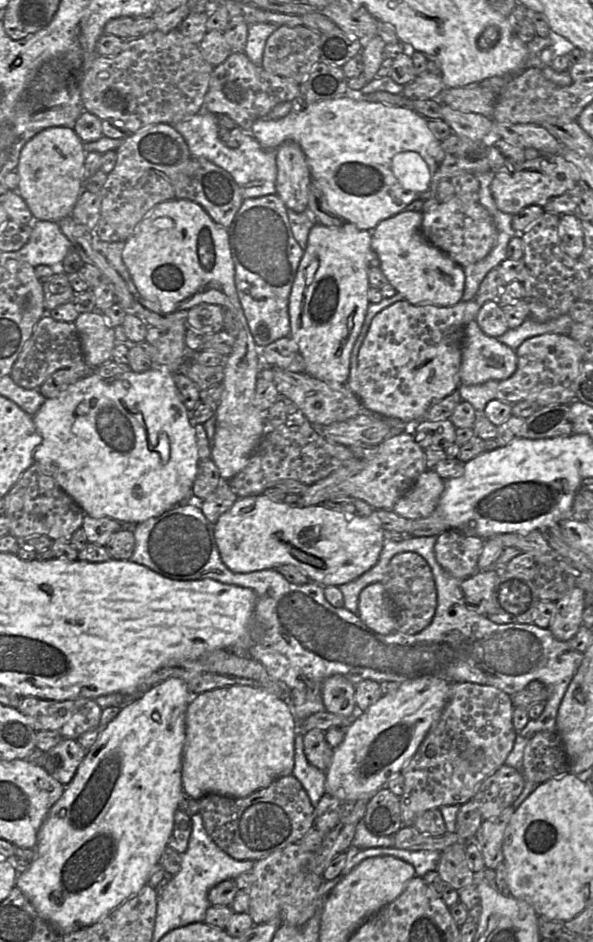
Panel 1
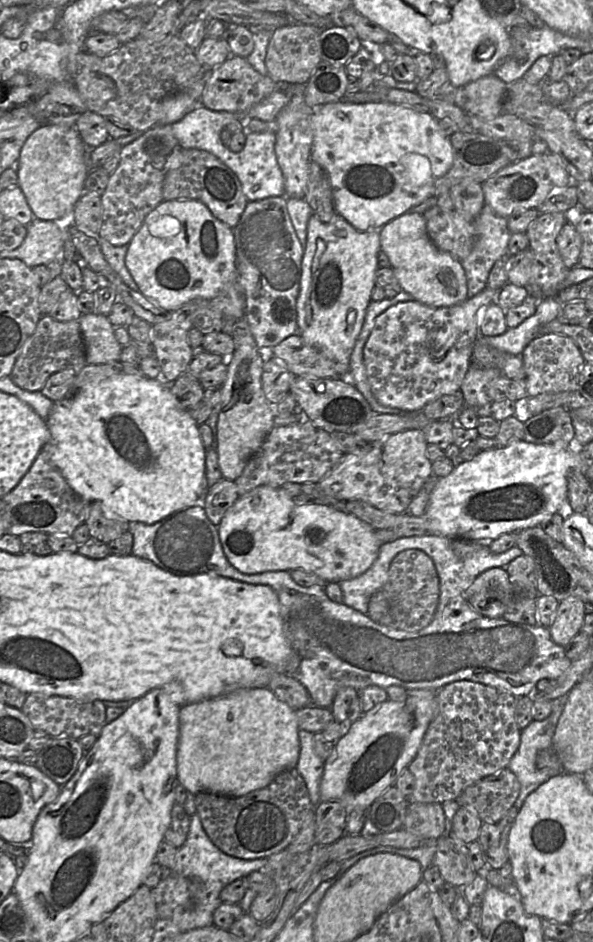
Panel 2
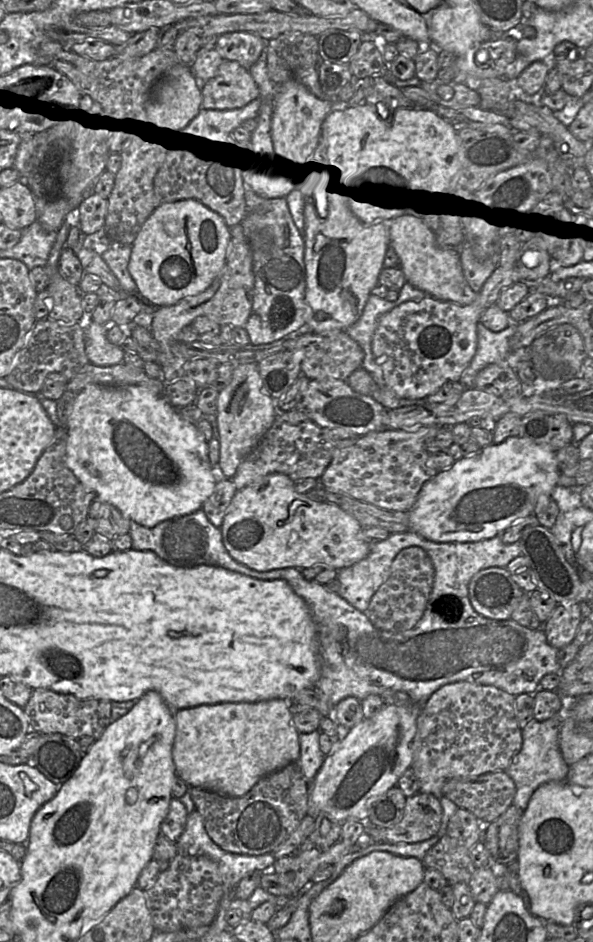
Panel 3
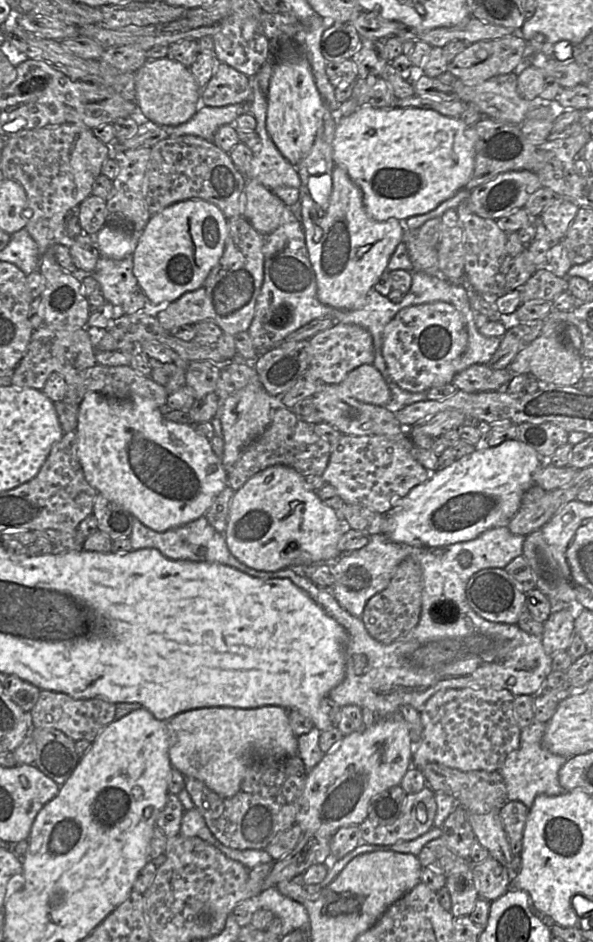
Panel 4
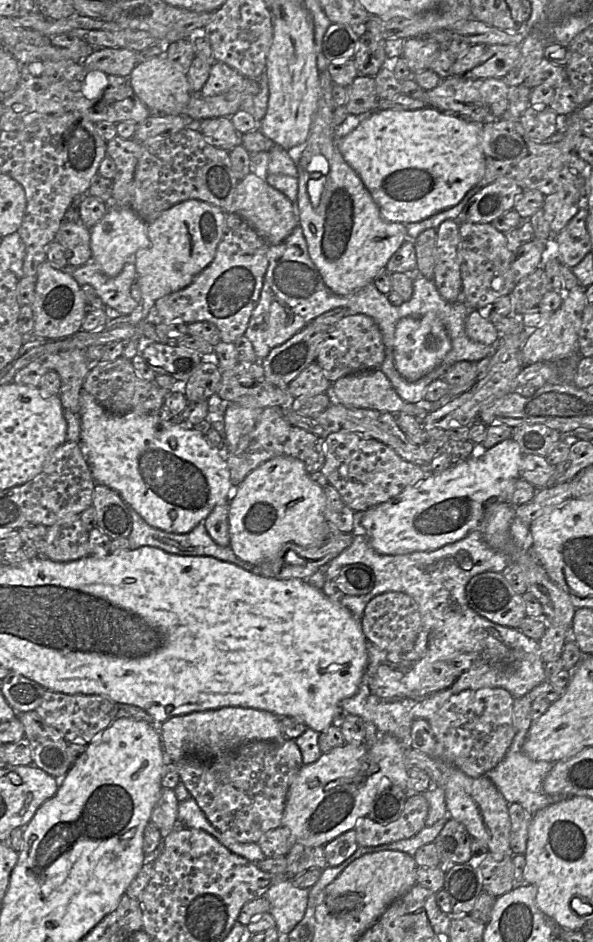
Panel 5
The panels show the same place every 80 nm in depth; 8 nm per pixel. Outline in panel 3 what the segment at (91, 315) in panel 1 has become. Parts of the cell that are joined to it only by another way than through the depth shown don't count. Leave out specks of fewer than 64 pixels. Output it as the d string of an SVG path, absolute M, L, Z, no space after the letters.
M92 321L84 330L85 350L89 362L111 366L124 362L124 351L107 339L107 327Z

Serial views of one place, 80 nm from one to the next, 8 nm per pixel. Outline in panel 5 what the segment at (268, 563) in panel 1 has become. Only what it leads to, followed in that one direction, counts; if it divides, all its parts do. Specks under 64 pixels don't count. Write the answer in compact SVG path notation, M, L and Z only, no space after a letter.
M281 455L261 463L258 467L252 470L238 486L235 487L231 496L228 498L229 500L228 522L229 522L229 536L230 536L229 547L232 549L232 551L238 558L240 558L243 561L249 562L250 564L253 565L259 565L260 563L272 561L281 556L283 556L284 559L285 553L290 550L287 549L284 552L284 546L287 543L295 543L305 548L319 547L326 540L330 539L335 534L332 531L332 528L330 527L325 516L326 496L324 494L324 489L322 486L312 481L309 475L310 474L307 472L305 463L303 461L292 456Z

